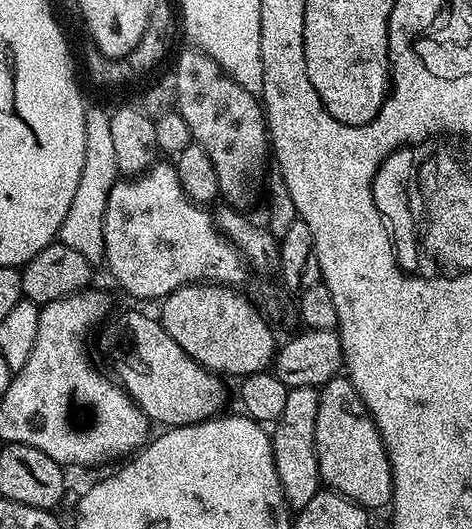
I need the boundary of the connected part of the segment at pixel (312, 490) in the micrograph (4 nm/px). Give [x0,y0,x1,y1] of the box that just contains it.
[272,387,322,512]

